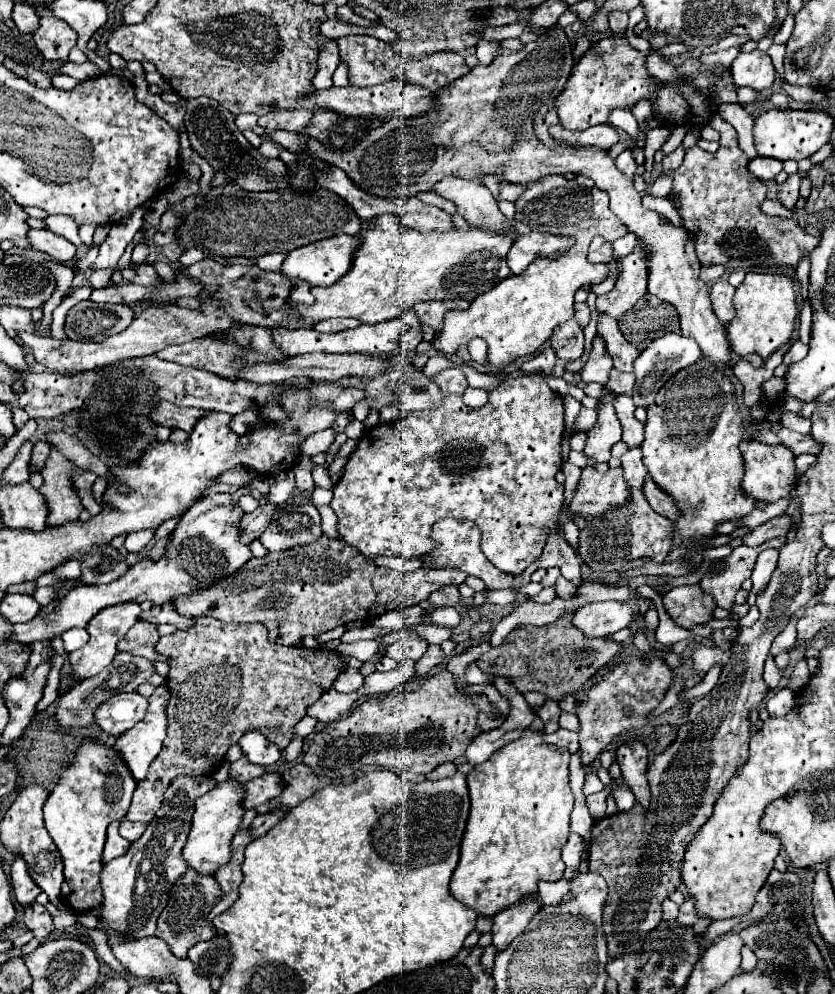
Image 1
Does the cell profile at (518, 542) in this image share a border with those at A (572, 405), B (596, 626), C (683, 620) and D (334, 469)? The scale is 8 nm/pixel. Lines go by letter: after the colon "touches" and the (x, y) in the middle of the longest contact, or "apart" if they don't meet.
A: touches (564, 415)
B: apart
C: apart
D: touches (342, 471)

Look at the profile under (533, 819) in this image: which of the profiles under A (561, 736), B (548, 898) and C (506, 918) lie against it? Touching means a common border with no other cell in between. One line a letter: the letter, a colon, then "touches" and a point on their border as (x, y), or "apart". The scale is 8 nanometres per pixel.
A: touches (554, 745)
B: touches (546, 881)
C: touches (514, 905)

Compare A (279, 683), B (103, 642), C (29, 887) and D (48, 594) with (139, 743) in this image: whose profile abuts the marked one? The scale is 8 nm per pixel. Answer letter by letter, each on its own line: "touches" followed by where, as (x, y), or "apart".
A: touches (164, 735)
B: apart
C: apart
D: apart

